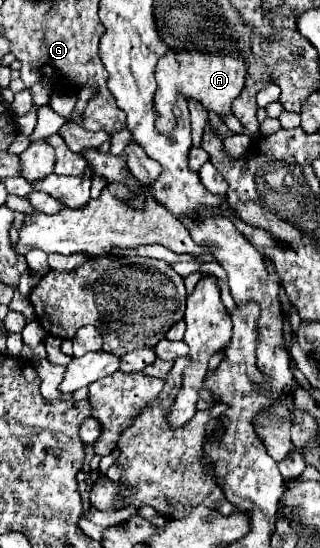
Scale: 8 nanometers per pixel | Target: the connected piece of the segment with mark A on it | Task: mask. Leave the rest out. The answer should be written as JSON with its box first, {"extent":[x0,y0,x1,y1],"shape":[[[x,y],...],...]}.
{"extent":[156,49,246,133],"shape":[[[172,49],[160,57],[156,65],[156,111],[158,111],[158,129],[168,133],[174,129],[176,121],[172,115],[172,105],[176,101],[176,91],[182,93],[186,99],[200,101],[208,111],[216,111],[218,115],[230,113],[230,103],[240,95],[246,79],[246,65],[240,53],[172,53]]]}

